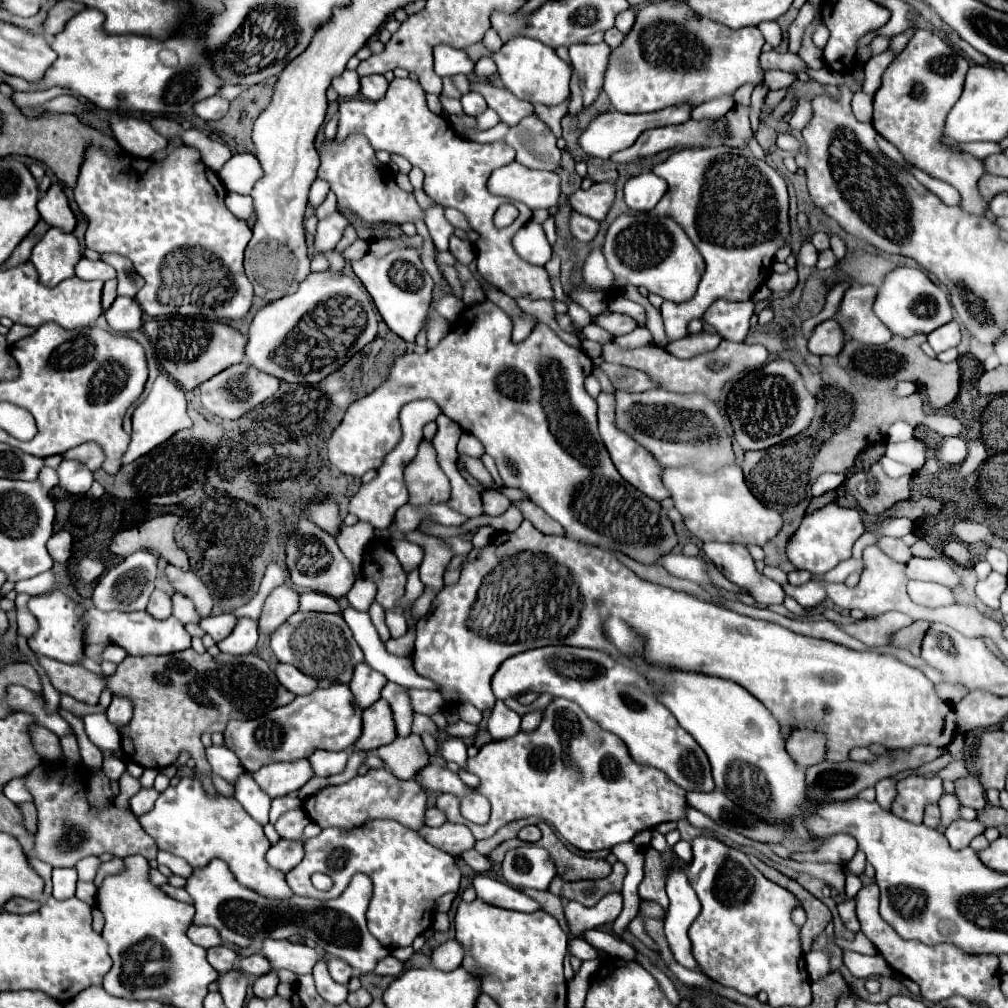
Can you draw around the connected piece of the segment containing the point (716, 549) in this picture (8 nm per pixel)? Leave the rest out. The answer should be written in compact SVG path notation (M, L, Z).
M703 543L701 551L707 555L707 559L737 587L747 589L749 595L763 605L781 605L785 599L785 593L779 599L765 599L765 585L769 585L769 577L765 577L763 573L759 573L755 569L755 563L749 555L749 551L745 549L745 545L737 545L737 543Z

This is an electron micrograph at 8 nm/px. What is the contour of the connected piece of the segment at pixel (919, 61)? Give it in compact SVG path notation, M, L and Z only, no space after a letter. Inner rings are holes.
M917 29L907 47L883 73L883 83L873 97L875 115L871 123L877 133L893 143L909 163L931 177L953 185L961 195L960 206L965 213L983 217L987 203L977 187L979 177L985 173L983 163L969 153L955 155L945 143L941 145L945 117L961 95L967 69L967 59L951 49L943 37L927 29Z

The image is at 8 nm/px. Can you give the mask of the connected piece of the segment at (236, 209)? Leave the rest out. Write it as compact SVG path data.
M227 193L225 203L233 211L233 215L243 221L247 221L253 215L253 199L247 195L243 197L243 195L235 195L235 193Z

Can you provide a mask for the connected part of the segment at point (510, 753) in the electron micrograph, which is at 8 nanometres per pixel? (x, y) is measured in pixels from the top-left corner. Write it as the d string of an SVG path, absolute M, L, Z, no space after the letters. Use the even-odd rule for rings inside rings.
M553 699L543 711L543 721L535 731L519 731L515 737L483 745L477 757L467 759L467 771L481 779L477 791L489 799L491 819L485 825L465 821L459 813L459 801L446 793L437 797L437 809L447 815L449 823L467 825L477 841L491 837L499 827L515 819L535 815L551 823L573 847L581 851L599 851L627 843L643 829L653 829L659 823L679 821L685 817L685 791L677 787L663 771L637 763L617 735L601 729L597 721L589 719L583 709L569 699Z

